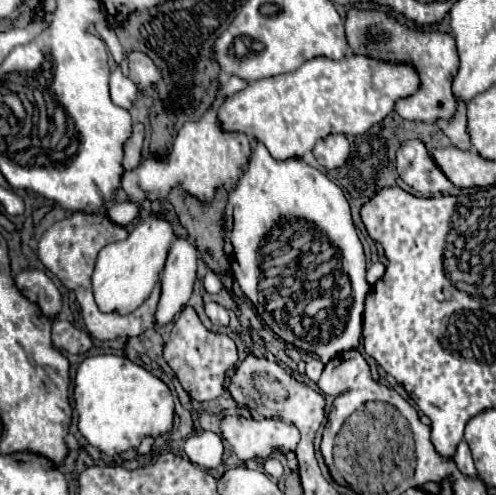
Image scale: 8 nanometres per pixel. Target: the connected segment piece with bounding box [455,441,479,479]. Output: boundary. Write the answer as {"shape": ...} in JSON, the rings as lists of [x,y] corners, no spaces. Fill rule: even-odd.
{"shape":[[[463,441],[461,447],[457,449],[457,455],[455,455],[455,465],[457,469],[467,475],[469,479],[479,479],[477,471],[475,471],[475,465],[473,465],[473,457],[471,457],[471,451],[469,451],[469,445]]]}

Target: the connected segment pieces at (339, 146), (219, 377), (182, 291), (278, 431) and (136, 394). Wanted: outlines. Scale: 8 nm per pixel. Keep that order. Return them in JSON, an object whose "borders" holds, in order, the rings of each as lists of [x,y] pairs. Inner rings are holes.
{"borders":[[[[327,135],[325,139],[317,141],[313,155],[325,169],[341,167],[349,157],[349,141],[345,135]]],[[[191,309],[191,321],[187,321],[187,337],[171,337],[165,343],[163,357],[171,365],[171,369],[175,371],[183,389],[191,395],[191,399],[195,399],[199,403],[213,401],[225,391],[229,371],[239,361],[235,341],[225,333],[211,333],[199,321],[195,309]]],[[[189,239],[173,241],[161,277],[161,297],[155,309],[155,325],[163,327],[171,323],[187,305],[195,283],[197,257],[197,247],[193,247]]],[[[227,415],[221,419],[221,433],[223,437],[231,443],[233,447],[233,453],[247,461],[247,459],[267,459],[271,453],[273,453],[273,447],[275,445],[281,445],[289,455],[285,455],[285,461],[287,465],[291,467],[291,471],[297,471],[297,461],[295,461],[295,445],[299,443],[299,431],[295,425],[291,423],[285,423],[281,419],[263,419],[263,421],[257,421],[253,417],[235,417],[235,415]]],[[[119,355],[83,359],[75,373],[75,411],[79,433],[105,455],[119,455],[139,447],[145,437],[161,437],[173,429],[173,395],[169,387],[141,365]]]]}

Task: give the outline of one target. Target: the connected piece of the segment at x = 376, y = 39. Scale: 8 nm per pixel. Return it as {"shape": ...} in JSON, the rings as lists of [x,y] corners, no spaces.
{"shape":[[[351,7],[347,11],[345,33],[347,33],[349,47],[353,49],[355,55],[363,55],[369,59],[395,63],[395,65],[409,63],[417,71],[421,85],[413,95],[403,97],[395,103],[395,111],[399,113],[399,117],[409,119],[409,121],[435,123],[439,119],[449,119],[455,113],[457,99],[453,97],[451,83],[453,83],[453,75],[457,75],[459,55],[457,55],[455,41],[449,33],[411,29],[407,25],[401,25],[387,11],[357,9],[357,7]]]}

